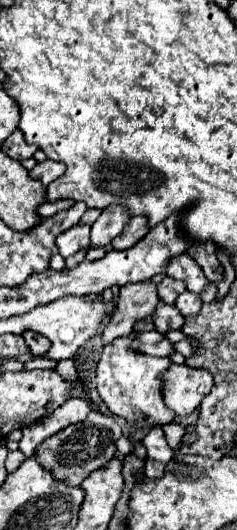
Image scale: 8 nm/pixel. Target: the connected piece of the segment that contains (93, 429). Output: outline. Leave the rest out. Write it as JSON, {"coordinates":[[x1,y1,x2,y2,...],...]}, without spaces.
{"coordinates":[[90,412,84,422,72,424,68,428,62,428,60,432,52,434,50,438,46,438,36,448,34,458,40,460,40,466,44,466,48,472,52,472,54,480,62,480,64,484,80,486,82,480,90,472,102,468,108,460,112,460,116,456,114,442,120,436,122,436,122,432,120,432,120,426,118,426,114,416,100,414,100,412]]}

